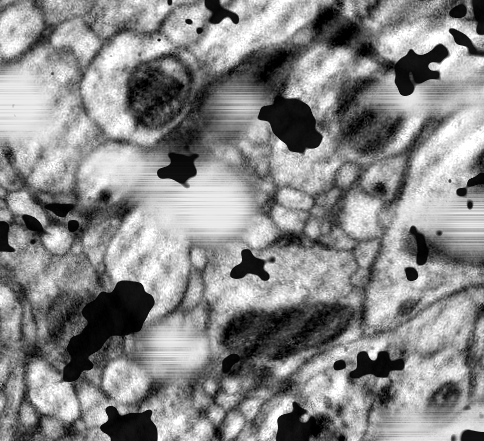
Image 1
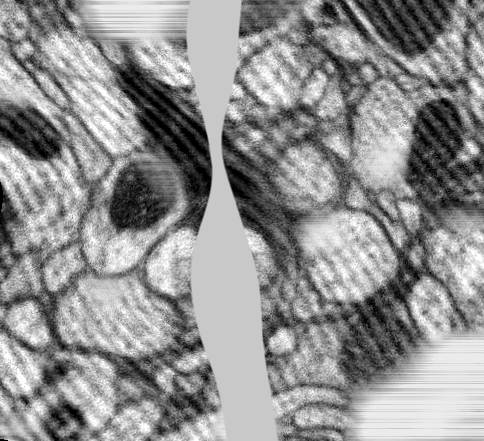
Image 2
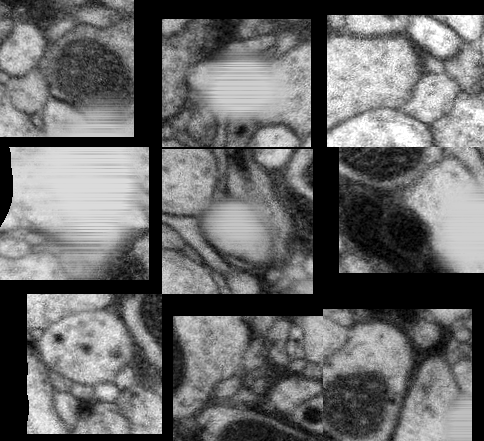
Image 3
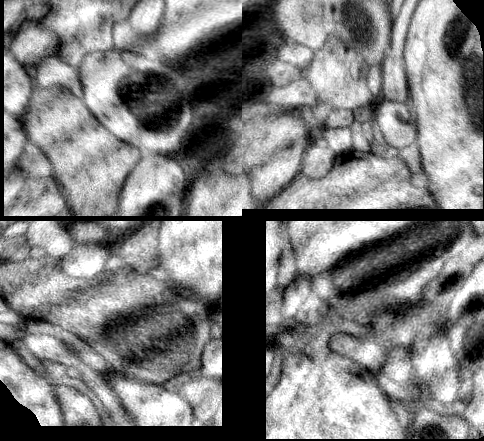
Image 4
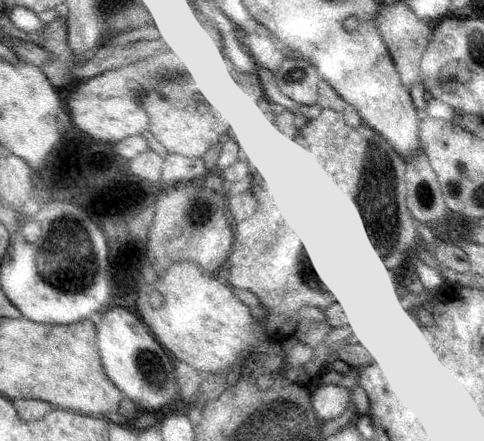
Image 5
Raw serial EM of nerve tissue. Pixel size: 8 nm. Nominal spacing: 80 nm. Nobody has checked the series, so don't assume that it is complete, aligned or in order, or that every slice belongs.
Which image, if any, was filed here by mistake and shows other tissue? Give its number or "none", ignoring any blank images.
none

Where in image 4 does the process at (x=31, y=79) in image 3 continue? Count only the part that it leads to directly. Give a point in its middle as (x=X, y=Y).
(x=205, y=396)

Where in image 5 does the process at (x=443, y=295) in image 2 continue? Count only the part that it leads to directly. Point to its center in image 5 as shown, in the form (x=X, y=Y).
(x=328, y=402)

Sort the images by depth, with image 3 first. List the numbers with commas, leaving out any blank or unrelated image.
3, 2, 1, 4, 5

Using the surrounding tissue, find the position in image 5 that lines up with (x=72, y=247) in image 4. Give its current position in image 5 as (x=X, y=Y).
(x=160, y=433)

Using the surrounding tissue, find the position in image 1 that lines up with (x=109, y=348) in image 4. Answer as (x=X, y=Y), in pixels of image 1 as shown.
(x=41, y=315)

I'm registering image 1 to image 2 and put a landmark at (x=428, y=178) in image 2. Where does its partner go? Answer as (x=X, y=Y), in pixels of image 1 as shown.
(x=246, y=348)

